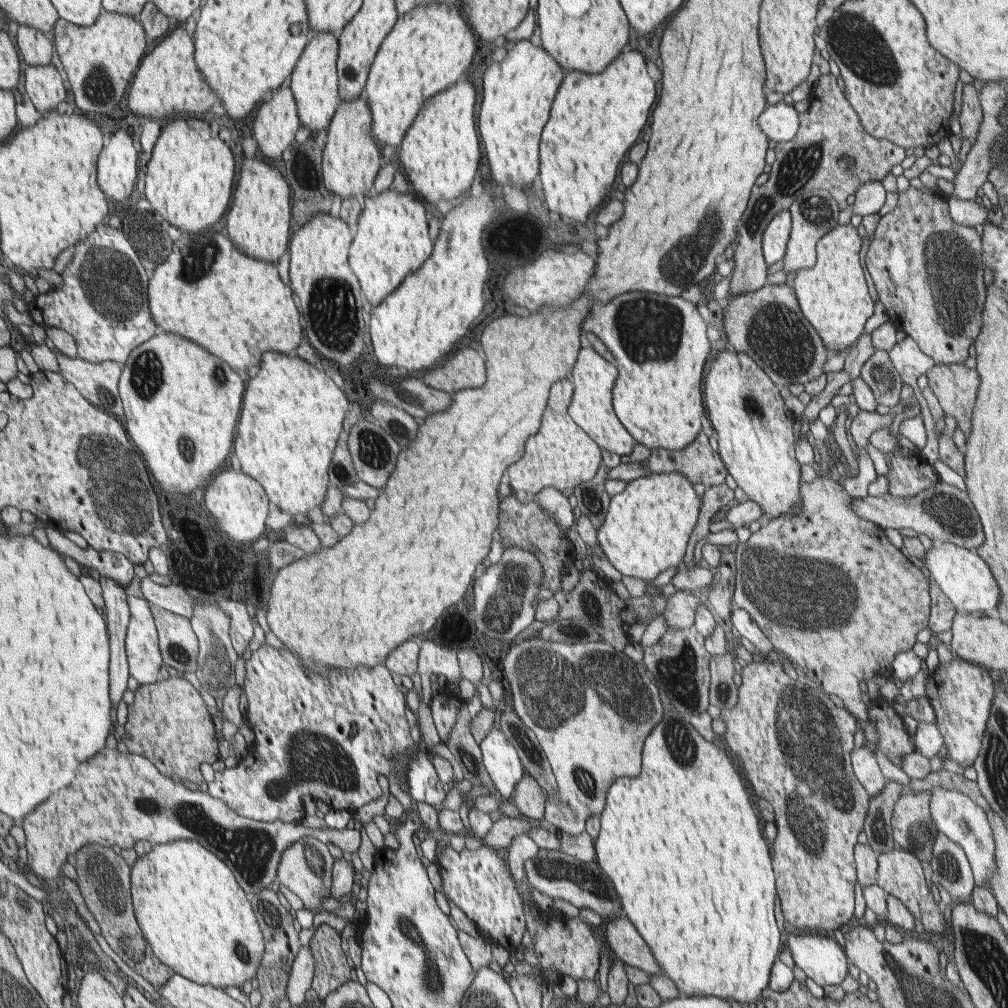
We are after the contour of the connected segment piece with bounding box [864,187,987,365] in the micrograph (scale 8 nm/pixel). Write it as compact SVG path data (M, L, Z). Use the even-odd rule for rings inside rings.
M909 187L904 192L899 192L899 199L896 207L891 212L881 216L879 225L874 233L873 242L864 258L864 266L874 282L879 300L885 306L885 312L896 329L902 330L920 348L922 354L930 356L934 364L964 364L969 357L970 346L980 335L982 329L983 312L987 297L987 286L984 285L984 264L978 264L978 272L972 274L972 286L976 288L976 308L974 318L968 324L968 338L948 338L944 328L938 320L937 306L932 294L926 261L924 246L929 236L938 232L958 232L960 238L976 250L976 260L983 260L982 230L977 227L970 227L958 224L949 211L947 198L937 194L926 194L915 188Z

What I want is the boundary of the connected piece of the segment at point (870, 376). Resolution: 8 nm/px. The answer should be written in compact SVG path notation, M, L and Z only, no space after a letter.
M875 350L860 369L860 377L872 390L876 404L892 410L900 404L903 381L888 356L888 352Z

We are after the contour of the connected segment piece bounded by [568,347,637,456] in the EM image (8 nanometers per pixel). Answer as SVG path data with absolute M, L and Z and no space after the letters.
M582 348L578 355L577 364L574 365L573 384L576 392L573 394L573 403L569 405L569 415L581 425L583 429L599 444L614 454L620 456L630 455L637 441L626 430L613 409L613 389L620 373L618 366L610 364L594 350L594 348Z

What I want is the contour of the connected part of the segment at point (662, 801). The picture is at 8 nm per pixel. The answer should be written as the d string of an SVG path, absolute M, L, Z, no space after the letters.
M676 709L666 712L662 722L654 728L654 736L648 736L645 740L643 751L643 766L641 774L635 777L621 777L616 779L613 786L608 790L606 808L600 814L600 834L594 842L596 860L602 872L612 882L620 897L624 916L630 919L638 928L646 944L649 944L650 952L661 966L663 972L679 988L682 996L715 996L730 999L737 1006L748 1003L754 1004L760 998L762 991L769 986L769 978L774 960L780 950L780 928L776 924L774 916L774 902L776 902L777 878L772 872L773 858L770 858L770 848L762 840L760 822L750 806L750 796L746 792L746 786L736 772L730 756L718 748L716 744L704 740L695 726L691 723L689 715L682 714Z

